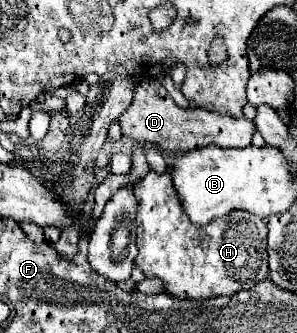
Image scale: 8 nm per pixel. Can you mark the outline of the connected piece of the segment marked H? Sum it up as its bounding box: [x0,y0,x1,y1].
[134,172,268,300]

